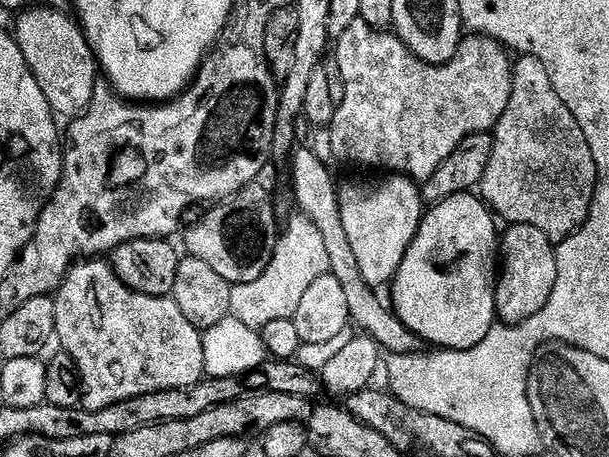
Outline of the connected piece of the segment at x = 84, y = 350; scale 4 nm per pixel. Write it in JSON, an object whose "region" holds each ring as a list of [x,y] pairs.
{"region":[[[90,257],[70,268],[68,275],[65,276],[64,283],[61,285],[59,298],[57,299],[57,316],[59,317],[59,337],[61,338],[64,354],[72,357],[79,365],[79,373],[83,377],[83,385],[85,386],[83,405],[89,411],[107,409],[107,405],[115,405],[119,401],[127,401],[131,397],[139,397],[143,393],[155,393],[163,389],[183,389],[184,387],[191,387],[206,378],[205,340],[198,326],[184,315],[173,297],[144,295],[133,290],[117,274],[117,268],[113,266],[112,262],[106,261],[104,258]]]}

